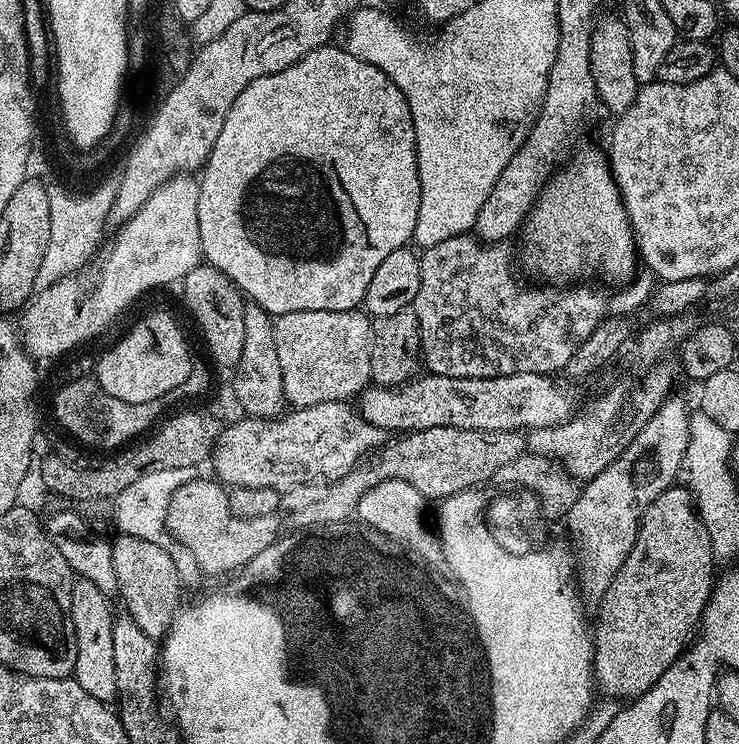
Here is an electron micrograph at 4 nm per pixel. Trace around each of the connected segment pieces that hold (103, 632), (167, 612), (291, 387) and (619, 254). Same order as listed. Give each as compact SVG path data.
M79 578L72 581L70 594L70 618L74 622L74 638L76 639L76 670L74 679L86 694L105 702L117 699L116 679L114 678L114 634L112 618L114 609L109 593L98 590L94 582L86 582Z
M117 535L112 540L116 592L124 599L127 615L138 622L142 634L154 641L163 641L172 621L182 607L182 589L175 569L175 562L162 546L143 541L142 538Z
M298 310L274 321L274 342L289 405L309 408L322 402L348 402L369 387L372 320L363 311Z
M588 148L580 157L578 156L549 179L544 189L540 191L536 203L528 211L528 217L522 224L524 268L528 272L533 272L540 282L552 284L580 282L583 281L580 279L586 270L594 270L598 275L605 276L614 284L613 286L623 285L632 280L638 272L638 247L636 235L632 232L632 224L628 220L628 211L620 196L616 180L611 174L607 155L601 149L599 152L596 148Z

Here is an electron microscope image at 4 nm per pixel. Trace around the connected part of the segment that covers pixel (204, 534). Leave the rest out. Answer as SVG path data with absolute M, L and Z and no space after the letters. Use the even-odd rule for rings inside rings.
M193 478L174 490L168 508L168 530L182 546L195 555L205 577L239 573L251 557L276 542L282 535L279 515L262 514L262 518L238 518L230 510L225 485L215 479Z

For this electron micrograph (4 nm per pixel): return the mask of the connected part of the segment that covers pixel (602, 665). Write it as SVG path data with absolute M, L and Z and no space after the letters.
M684 486L667 488L644 511L634 546L614 574L614 582L598 601L600 613L594 616L594 680L605 697L631 702L662 678L664 671L679 658L699 625L708 597L712 595L714 555L710 535L696 509L692 493Z

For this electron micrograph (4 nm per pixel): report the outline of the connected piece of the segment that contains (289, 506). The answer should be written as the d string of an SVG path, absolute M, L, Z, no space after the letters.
M430 426L426 430L400 434L389 439L371 453L366 462L361 462L351 468L342 478L331 482L300 484L297 488L292 488L283 493L282 508L285 513L288 511L290 515L294 516L295 522L301 524L301 529L307 530L316 520L336 520L336 517L344 516L349 508L358 506L358 502L362 498L362 494L366 494L366 490L378 486L378 482L387 480L410 482L410 486L414 486L414 490L418 490L418 494L422 494L429 501L439 502L459 492L479 489L481 487L479 484L484 484L487 480L495 481L498 470L502 470L502 466L514 462L514 458L523 456L525 451L526 440L520 432L507 432L506 430L483 432L482 430L462 430L454 426Z

